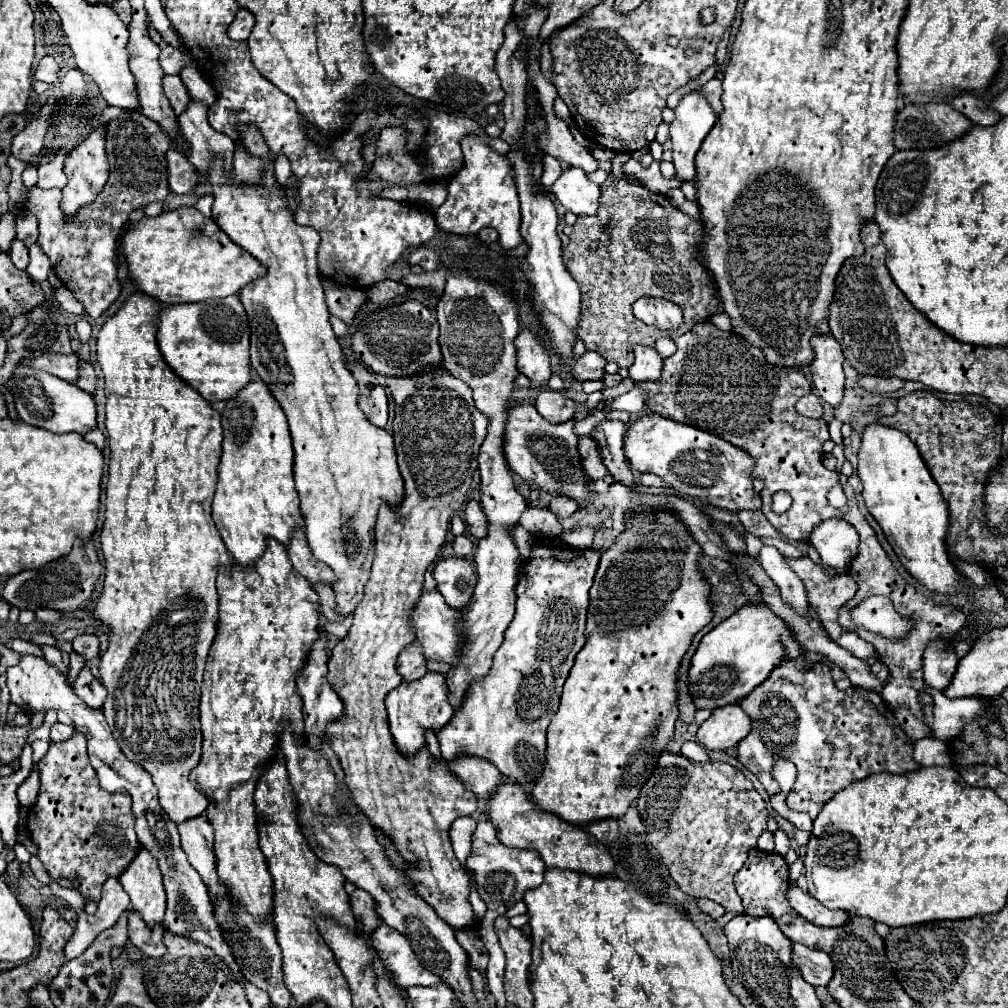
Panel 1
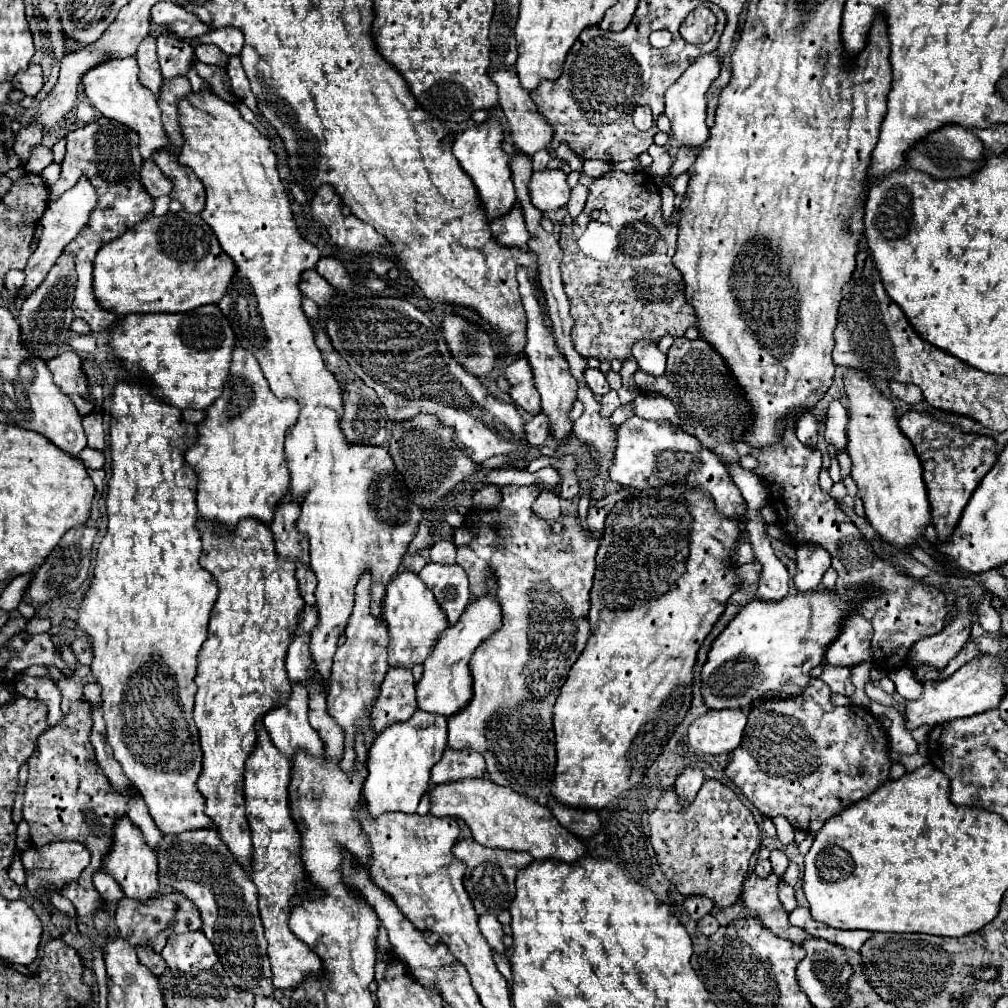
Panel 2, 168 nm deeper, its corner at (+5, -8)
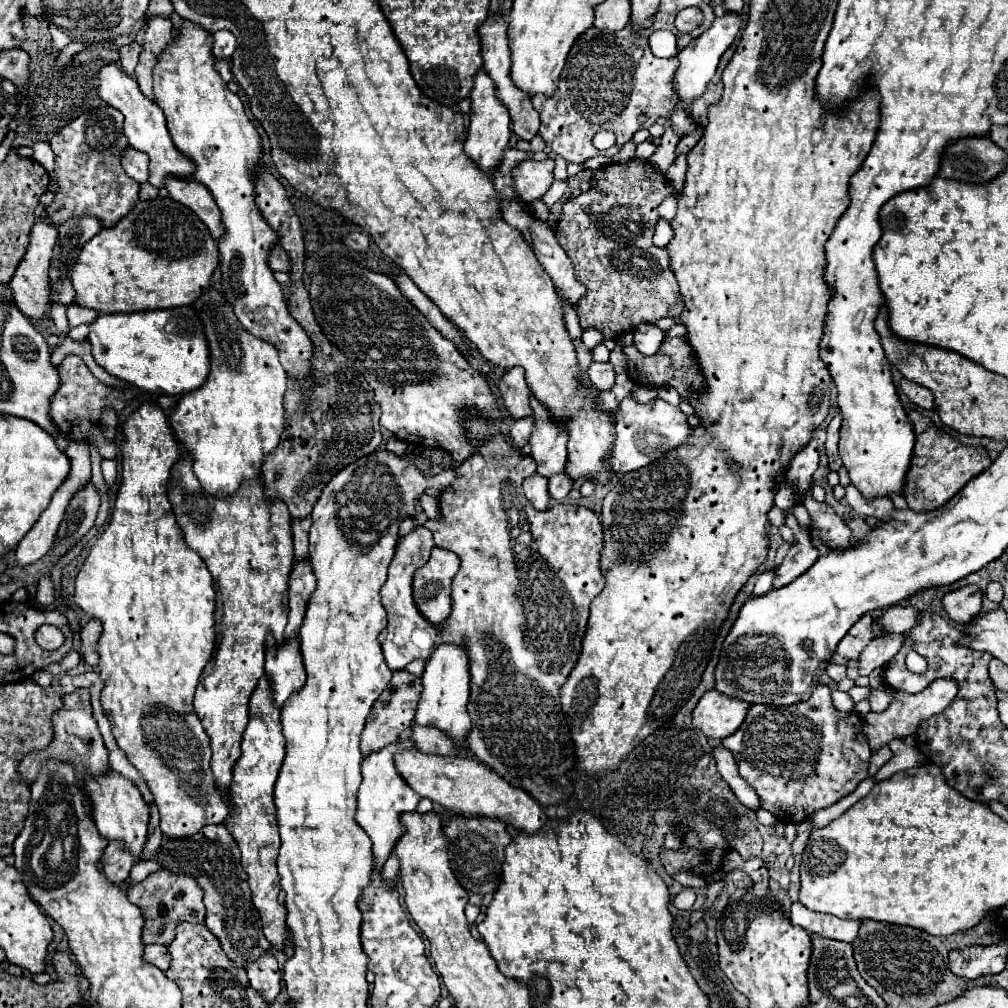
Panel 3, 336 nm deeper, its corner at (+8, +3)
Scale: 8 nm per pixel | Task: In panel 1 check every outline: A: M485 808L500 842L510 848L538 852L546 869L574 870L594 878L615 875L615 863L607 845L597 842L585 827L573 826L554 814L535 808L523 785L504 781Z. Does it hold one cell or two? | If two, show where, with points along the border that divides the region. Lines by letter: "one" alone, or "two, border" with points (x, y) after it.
A: one

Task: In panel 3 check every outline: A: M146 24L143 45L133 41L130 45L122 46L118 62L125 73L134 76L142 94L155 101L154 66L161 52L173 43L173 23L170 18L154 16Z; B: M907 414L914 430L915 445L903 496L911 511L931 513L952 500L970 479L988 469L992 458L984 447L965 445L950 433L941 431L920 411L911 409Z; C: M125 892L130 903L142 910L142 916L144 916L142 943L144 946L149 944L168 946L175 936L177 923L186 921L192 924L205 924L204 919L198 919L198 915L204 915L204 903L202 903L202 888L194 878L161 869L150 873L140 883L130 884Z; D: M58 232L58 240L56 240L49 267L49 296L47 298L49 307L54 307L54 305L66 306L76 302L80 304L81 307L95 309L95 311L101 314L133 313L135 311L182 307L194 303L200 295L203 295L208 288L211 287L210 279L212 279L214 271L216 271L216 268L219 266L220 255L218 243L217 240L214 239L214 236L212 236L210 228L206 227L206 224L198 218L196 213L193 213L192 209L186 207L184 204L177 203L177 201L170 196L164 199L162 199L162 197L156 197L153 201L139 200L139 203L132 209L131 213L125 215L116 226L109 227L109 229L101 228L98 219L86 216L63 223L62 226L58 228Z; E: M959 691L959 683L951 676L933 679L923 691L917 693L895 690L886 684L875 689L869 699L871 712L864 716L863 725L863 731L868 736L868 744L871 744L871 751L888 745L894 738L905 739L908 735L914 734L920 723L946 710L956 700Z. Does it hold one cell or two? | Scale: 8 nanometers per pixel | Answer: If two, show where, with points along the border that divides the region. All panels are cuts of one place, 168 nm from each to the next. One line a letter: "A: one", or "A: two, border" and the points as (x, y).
A: two, border (142, 45), (142, 50), (134, 69), (134, 75)
B: one
C: one
D: two, border (101, 228), (81, 247), (75, 264), (70, 269), (71, 283), (75, 291), (74, 301)
E: two, border (895, 690), (889, 705), (882, 712), (871, 712)

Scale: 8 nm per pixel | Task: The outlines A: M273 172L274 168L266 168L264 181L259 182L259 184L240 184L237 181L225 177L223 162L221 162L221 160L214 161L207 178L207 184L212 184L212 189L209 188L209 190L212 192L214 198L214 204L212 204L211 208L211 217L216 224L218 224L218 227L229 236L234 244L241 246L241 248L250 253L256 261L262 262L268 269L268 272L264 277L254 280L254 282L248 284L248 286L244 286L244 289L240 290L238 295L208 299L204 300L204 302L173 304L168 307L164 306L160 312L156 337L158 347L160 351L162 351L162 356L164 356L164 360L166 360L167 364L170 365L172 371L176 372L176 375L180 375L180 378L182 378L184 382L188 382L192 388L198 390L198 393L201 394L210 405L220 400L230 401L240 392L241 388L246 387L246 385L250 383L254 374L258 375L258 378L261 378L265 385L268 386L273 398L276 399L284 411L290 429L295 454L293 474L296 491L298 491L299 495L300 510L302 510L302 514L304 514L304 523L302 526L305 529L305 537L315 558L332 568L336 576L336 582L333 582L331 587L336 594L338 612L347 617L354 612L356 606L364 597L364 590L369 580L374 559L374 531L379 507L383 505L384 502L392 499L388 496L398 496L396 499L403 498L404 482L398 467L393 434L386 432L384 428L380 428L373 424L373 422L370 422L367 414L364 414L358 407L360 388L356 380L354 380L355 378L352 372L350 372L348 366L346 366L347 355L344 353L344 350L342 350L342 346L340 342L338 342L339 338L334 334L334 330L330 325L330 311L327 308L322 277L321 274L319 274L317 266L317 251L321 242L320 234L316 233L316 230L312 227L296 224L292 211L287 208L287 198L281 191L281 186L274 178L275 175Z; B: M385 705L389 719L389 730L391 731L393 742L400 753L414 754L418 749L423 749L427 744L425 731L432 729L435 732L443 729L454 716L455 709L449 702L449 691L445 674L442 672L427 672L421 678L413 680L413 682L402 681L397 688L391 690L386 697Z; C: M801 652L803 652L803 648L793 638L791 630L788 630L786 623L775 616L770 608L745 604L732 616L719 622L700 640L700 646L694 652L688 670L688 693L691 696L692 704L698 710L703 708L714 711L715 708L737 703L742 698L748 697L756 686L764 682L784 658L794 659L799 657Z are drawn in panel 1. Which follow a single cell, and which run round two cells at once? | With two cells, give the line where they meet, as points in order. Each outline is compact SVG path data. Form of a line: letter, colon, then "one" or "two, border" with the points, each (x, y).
A: two, border (238, 295), (249, 323), (249, 364), (254, 373)
B: one
C: one

